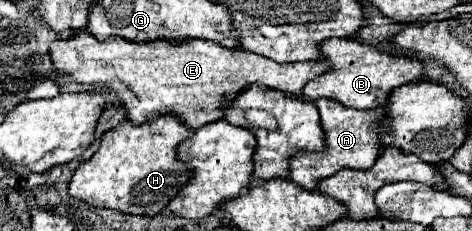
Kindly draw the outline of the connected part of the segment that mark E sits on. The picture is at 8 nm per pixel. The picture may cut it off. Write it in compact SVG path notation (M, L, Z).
M85 29L75 31L69 39L57 39L49 51L49 57L55 65L55 79L69 79L77 83L101 85L113 91L119 97L119 109L127 115L127 121L133 125L143 125L155 121L157 117L177 117L189 129L199 129L207 123L219 121L223 117L223 105L227 97L233 99L241 89L263 83L265 87L279 89L283 93L299 95L303 85L317 75L325 73L329 65L323 61L303 61L303 63L277 63L273 59L265 59L257 53L239 51L239 49L225 49L217 43L209 43L205 39L185 39L185 43L165 43L165 39L157 39L153 43L133 43L121 37L97 41Z

